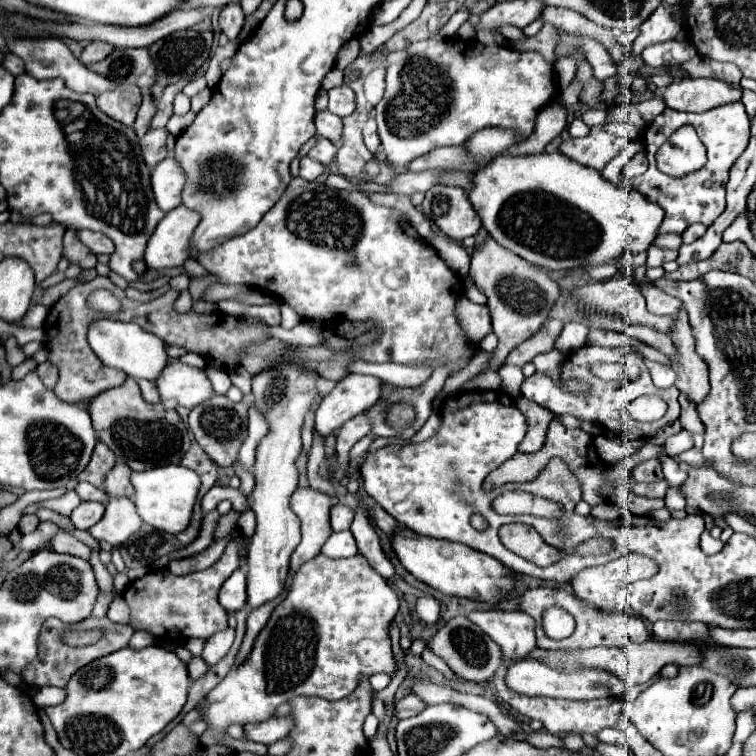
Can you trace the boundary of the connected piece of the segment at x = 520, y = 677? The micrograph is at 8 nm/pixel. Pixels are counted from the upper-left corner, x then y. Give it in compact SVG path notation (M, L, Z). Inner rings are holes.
M521 660L509 666L505 674L505 684L509 690L523 694L523 696L559 696L561 698L571 698L571 700L591 700L591 698L619 698L625 694L625 684L617 680L617 676L609 672L571 672L565 674L561 670L551 670L539 660ZM531 692L531 694L525 694Z

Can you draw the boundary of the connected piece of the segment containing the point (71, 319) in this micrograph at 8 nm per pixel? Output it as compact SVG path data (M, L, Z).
M97 276L95 280L77 284L63 298L59 298L57 304L53 304L49 308L49 314L47 314L47 320L43 326L43 330L47 334L47 342L45 342L47 354L49 354L47 360L59 368L59 380L57 380L53 392L69 404L79 404L79 402L91 400L93 396L97 396L97 392L103 392L105 388L115 388L117 384L123 384L123 380L127 378L125 372L105 366L87 344L87 326L99 316L95 310L91 310L87 306L87 298L95 290L109 290L117 298L127 298L125 292L121 288L117 288L109 278Z

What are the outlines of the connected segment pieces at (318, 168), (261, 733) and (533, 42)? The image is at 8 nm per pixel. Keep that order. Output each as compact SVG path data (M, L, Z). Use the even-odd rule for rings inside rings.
M309 156L301 158L301 166L299 166L299 178L303 180L317 180L317 176L325 170L325 166L321 162L311 160Z
M273 716L261 724L245 724L245 734L249 740L253 742L261 742L265 746L283 740L289 736L289 732L293 730L293 718L291 716Z
M544 25L537 36L527 37L525 40L511 42L511 46L520 51L534 50L543 54L544 58L552 62L554 50L558 41L558 32L554 26Z

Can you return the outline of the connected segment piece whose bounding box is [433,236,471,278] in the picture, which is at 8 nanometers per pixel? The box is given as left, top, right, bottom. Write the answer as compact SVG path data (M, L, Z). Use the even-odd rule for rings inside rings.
M435 236L433 246L437 248L437 254L445 260L445 264L449 264L449 268L453 272L457 272L461 278L467 276L471 257L465 252L463 246L459 246L457 242L453 242L449 238L441 238L441 236Z

